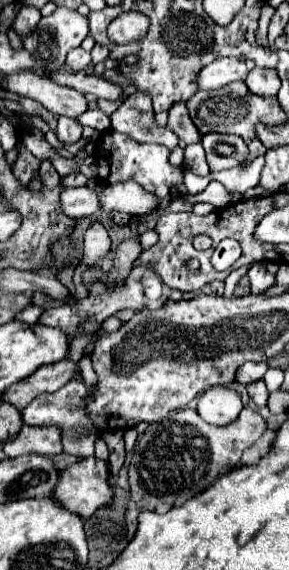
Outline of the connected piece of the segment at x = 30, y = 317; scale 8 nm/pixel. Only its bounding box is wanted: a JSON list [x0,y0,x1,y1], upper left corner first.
[16,305,44,324]

